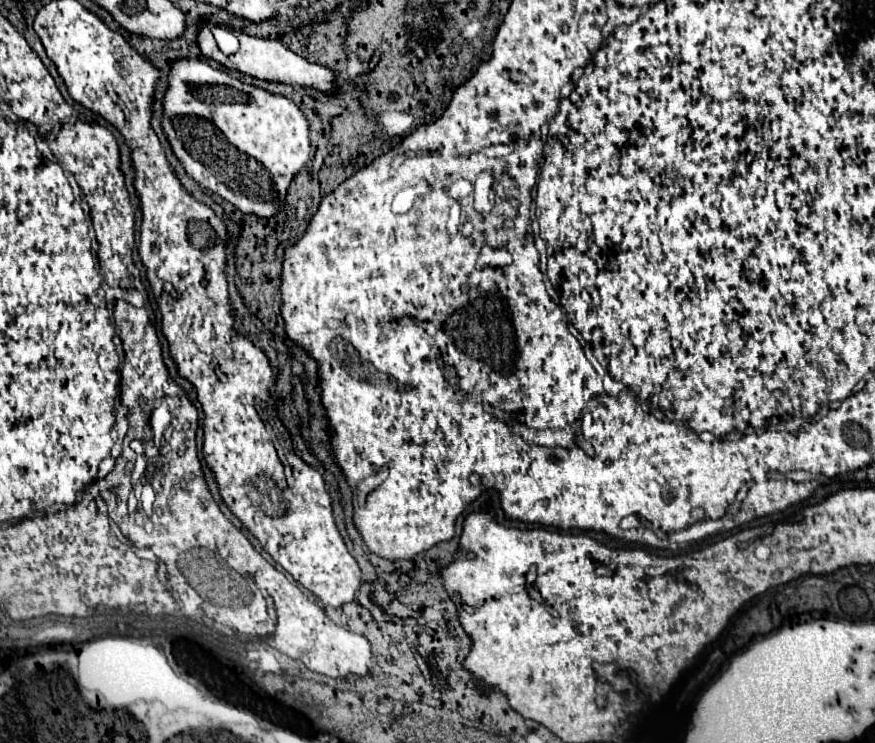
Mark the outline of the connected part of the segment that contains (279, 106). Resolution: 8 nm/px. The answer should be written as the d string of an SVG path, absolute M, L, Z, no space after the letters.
M175 59L169 65L161 127L171 151L191 179L233 203L239 211L259 217L271 217L283 209L285 191L293 175L297 175L309 159L309 121L297 105L285 97L233 79L225 71L209 67L205 61Z

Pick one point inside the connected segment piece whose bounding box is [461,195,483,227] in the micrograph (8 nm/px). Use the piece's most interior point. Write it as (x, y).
(467, 203)

